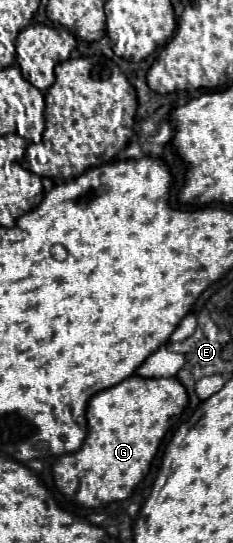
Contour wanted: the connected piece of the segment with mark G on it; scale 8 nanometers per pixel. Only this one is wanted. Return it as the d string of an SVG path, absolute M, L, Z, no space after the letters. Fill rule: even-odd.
M129 376L113 388L97 392L87 404L87 428L89 434L77 452L63 454L53 464L53 478L59 492L83 508L101 508L109 502L127 500L135 486L143 480L149 464L165 436L165 432L175 424L187 406L187 392L177 378L141 378Z

